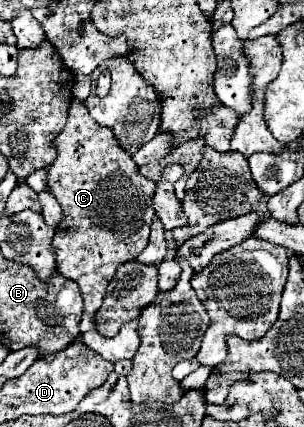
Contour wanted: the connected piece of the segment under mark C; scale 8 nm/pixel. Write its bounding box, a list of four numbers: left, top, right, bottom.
[47,101,155,333]

